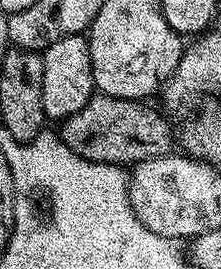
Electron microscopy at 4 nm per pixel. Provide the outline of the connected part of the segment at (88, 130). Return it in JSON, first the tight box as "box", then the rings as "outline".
{"box":[60,93,176,167],"outline":[[[98,93],[76,115],[67,117],[60,125],[62,142],[78,157],[96,163],[133,167],[139,161],[164,157],[176,145],[176,129],[170,126],[171,118],[161,108],[153,109],[145,100],[116,99]]]}

